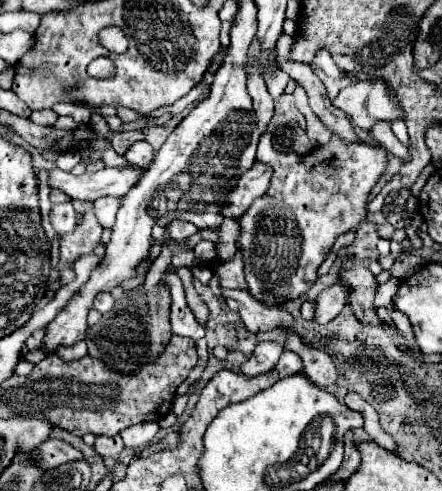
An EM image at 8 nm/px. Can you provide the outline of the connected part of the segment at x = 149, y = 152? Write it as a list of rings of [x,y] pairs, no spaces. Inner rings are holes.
[[[135,142],[127,152],[125,152],[125,160],[137,166],[149,166],[151,160],[155,156],[155,150],[147,144],[147,142]]]

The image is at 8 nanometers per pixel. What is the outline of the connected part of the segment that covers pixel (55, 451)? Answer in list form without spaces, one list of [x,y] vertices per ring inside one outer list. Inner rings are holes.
[[[49,438],[49,440],[45,440],[41,446],[35,448],[33,456],[35,456],[35,460],[41,464],[41,468],[49,470],[49,468],[59,466],[59,464],[69,462],[69,460],[81,460],[81,458],[83,458],[83,452],[77,450],[75,446],[67,444],[65,440]]]

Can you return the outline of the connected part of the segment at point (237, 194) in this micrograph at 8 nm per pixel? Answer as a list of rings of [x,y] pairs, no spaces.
[[[255,160],[255,164],[239,178],[233,192],[225,198],[227,206],[221,210],[223,216],[239,218],[241,214],[245,214],[245,210],[257,198],[261,198],[261,194],[265,194],[271,176],[273,176],[273,170],[269,170],[269,166],[265,166],[263,162]]]

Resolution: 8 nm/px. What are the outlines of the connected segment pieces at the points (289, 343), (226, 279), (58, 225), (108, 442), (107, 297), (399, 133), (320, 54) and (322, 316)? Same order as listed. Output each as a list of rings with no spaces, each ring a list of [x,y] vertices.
[[[291,332],[288,333],[284,346],[285,349],[297,352],[301,356],[305,374],[313,384],[317,384],[321,388],[335,384],[337,368],[333,364],[331,354],[325,354],[325,350],[307,348],[302,344],[298,335]]]
[[[237,248],[235,256],[227,262],[217,260],[217,278],[219,286],[225,288],[245,288],[245,276],[243,276],[243,258],[241,258],[241,248]]]
[[[71,202],[55,204],[51,208],[51,226],[55,228],[57,234],[69,234],[77,226],[77,212]]]
[[[117,434],[117,436],[109,436],[109,438],[105,438],[105,436],[97,436],[97,440],[95,440],[95,450],[101,454],[101,456],[111,456],[111,458],[117,458],[121,452],[123,452],[123,440],[121,440],[121,436]]]
[[[99,292],[97,296],[95,296],[95,304],[93,304],[93,308],[95,310],[99,310],[101,314],[107,314],[115,303],[115,299],[108,292]]]
[[[400,120],[393,122],[393,124],[391,124],[391,128],[398,140],[406,147],[409,147],[410,139],[404,121]]]
[[[322,48],[316,53],[314,63],[316,67],[321,68],[329,77],[335,80],[340,80],[345,77],[343,72],[336,67],[326,48]]]
[[[337,282],[337,284],[333,284],[331,288],[323,290],[323,292],[317,296],[317,300],[315,300],[315,304],[317,304],[315,320],[317,320],[319,324],[325,324],[325,322],[333,320],[333,318],[343,310],[343,306],[347,304],[349,296],[351,296],[349,286],[341,284],[341,282]]]

